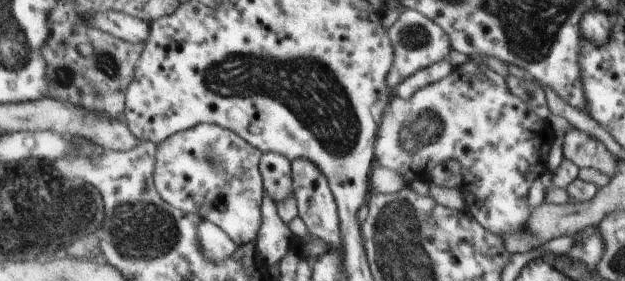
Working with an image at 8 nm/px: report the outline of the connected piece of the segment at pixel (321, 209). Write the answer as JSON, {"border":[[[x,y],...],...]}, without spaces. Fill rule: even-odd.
{"border":[[[293,159],[291,161],[292,195],[296,200],[298,217],[306,224],[309,237],[320,239],[335,251],[342,250],[341,233],[333,195],[329,190],[321,171],[308,160]]]}

